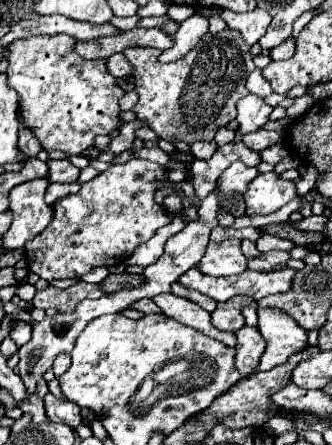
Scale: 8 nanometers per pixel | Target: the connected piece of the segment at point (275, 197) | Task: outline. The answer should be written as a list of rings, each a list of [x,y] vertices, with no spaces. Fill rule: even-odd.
[[[273,171],[257,175],[243,195],[247,215],[269,215],[297,197],[295,183],[279,179]]]

